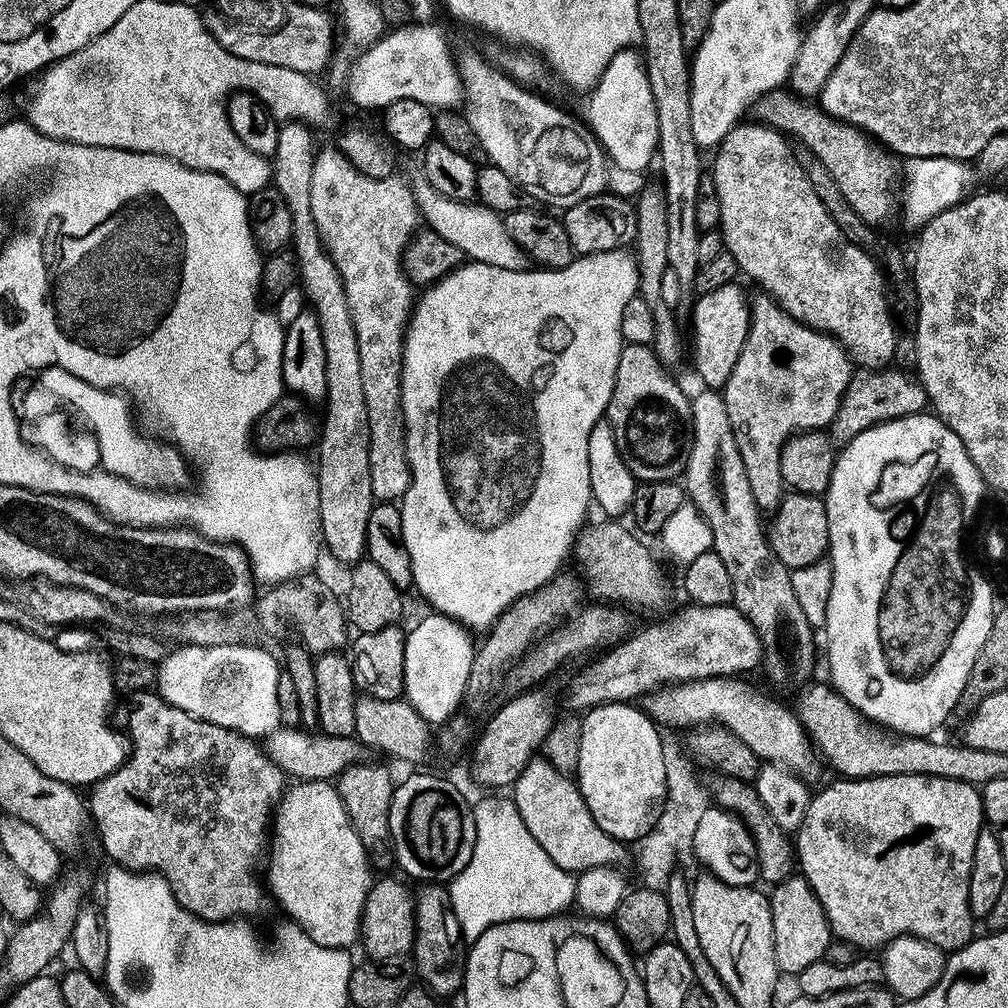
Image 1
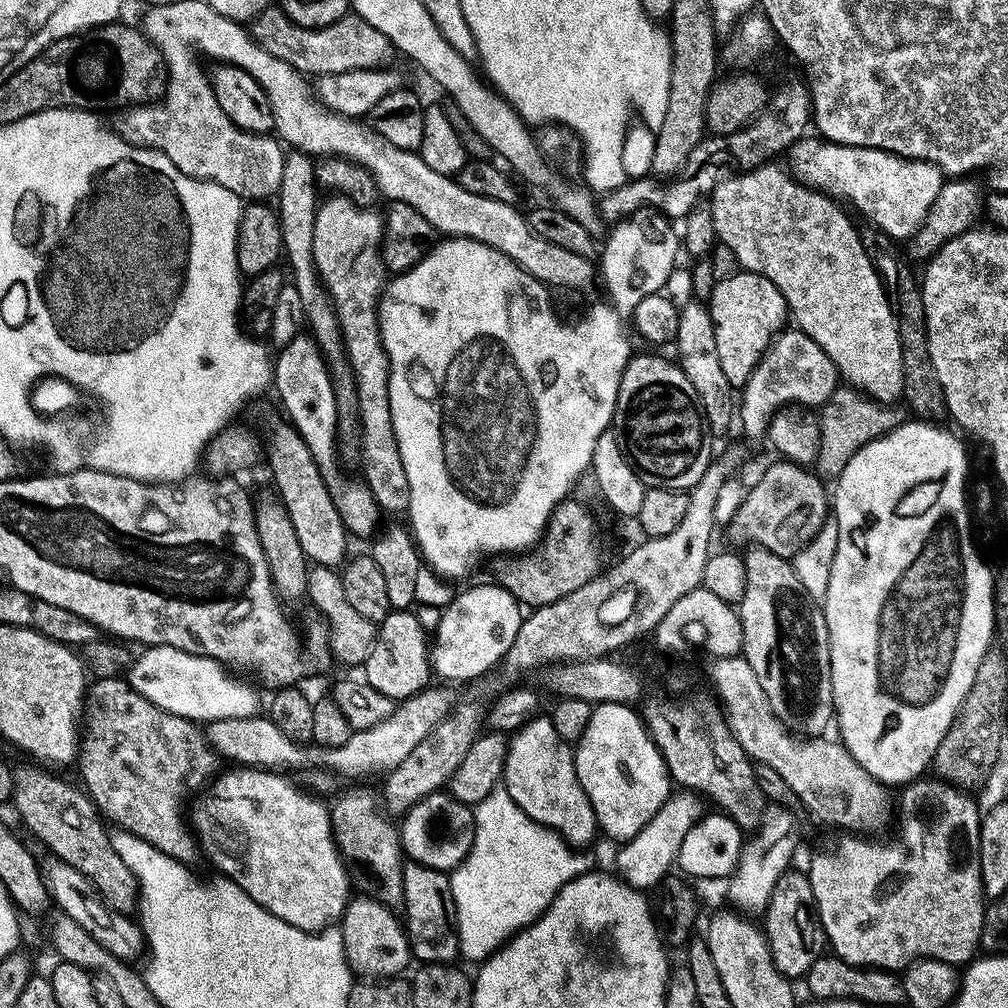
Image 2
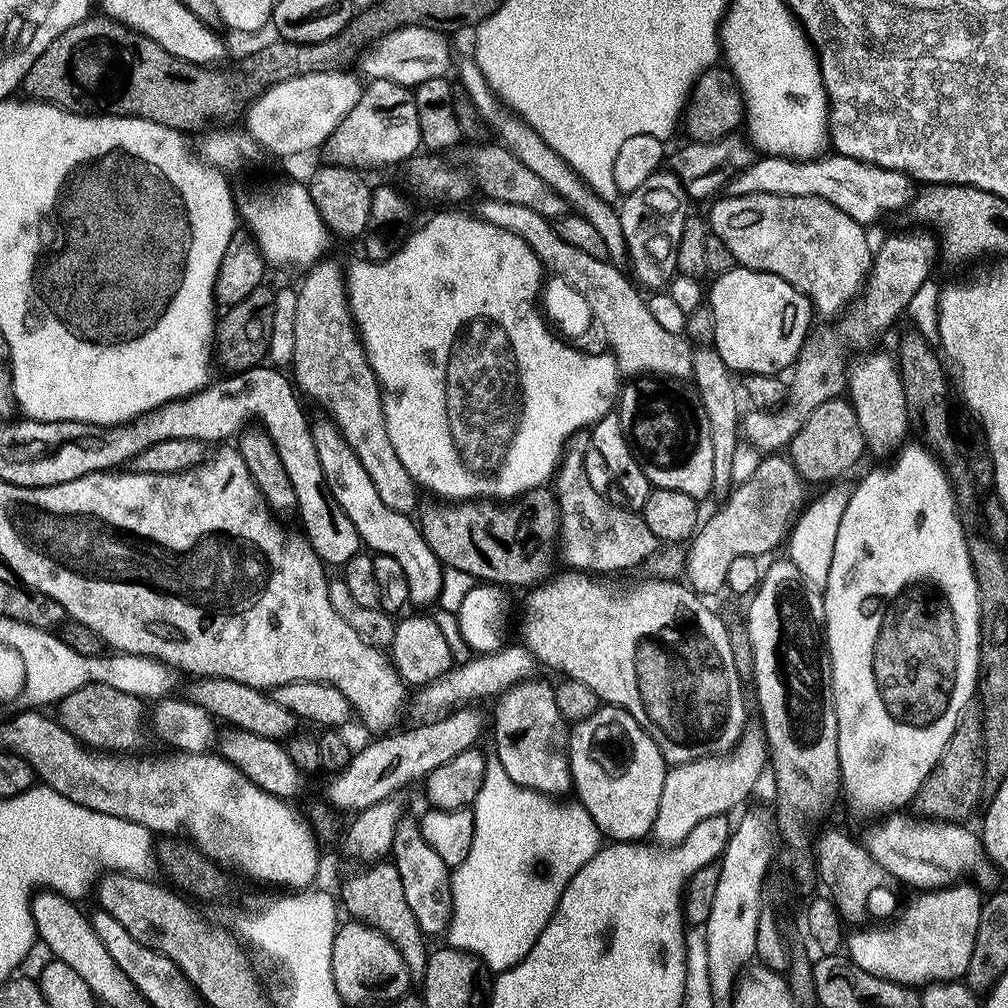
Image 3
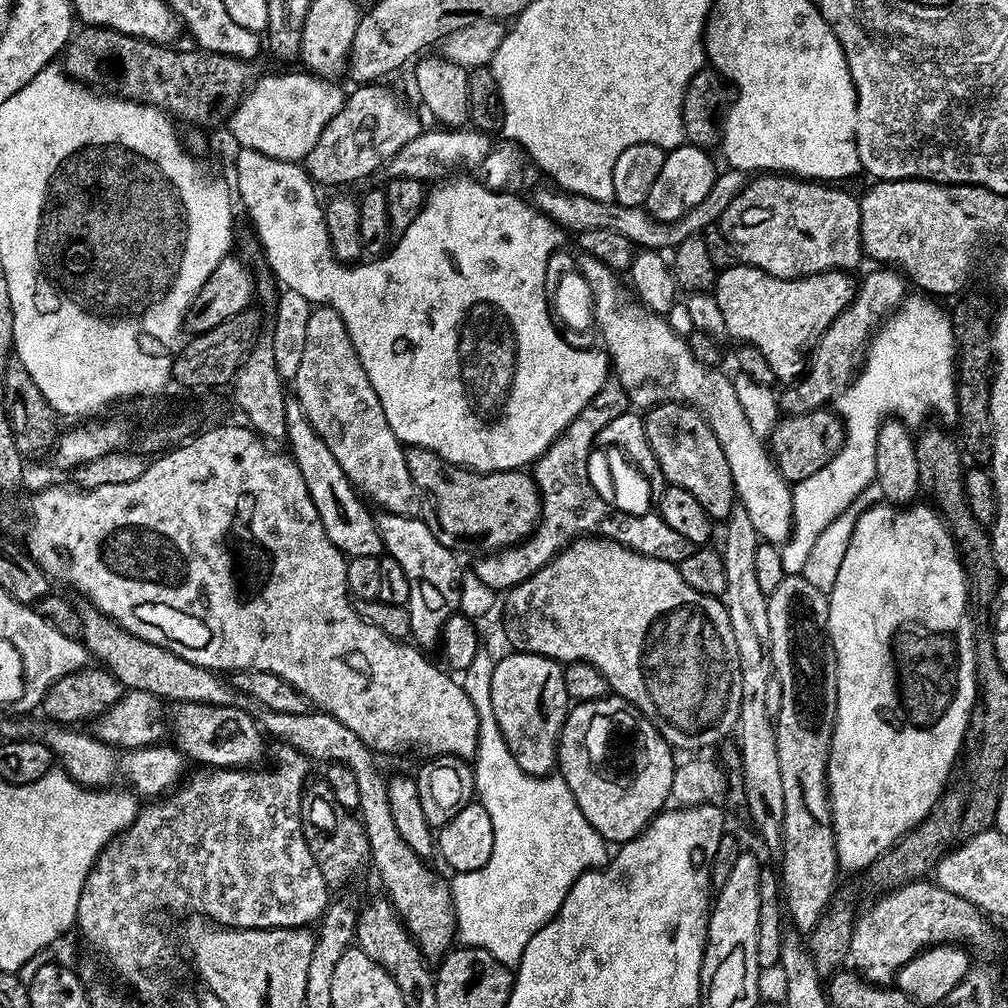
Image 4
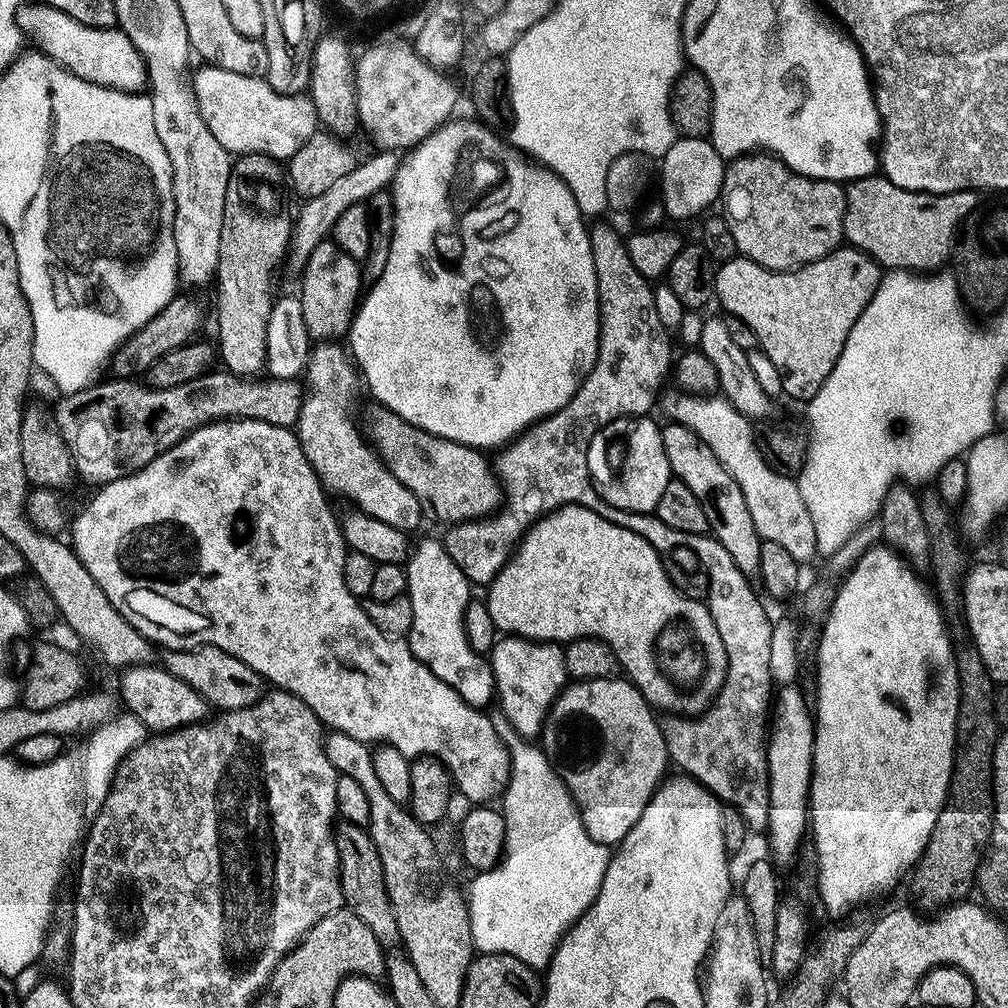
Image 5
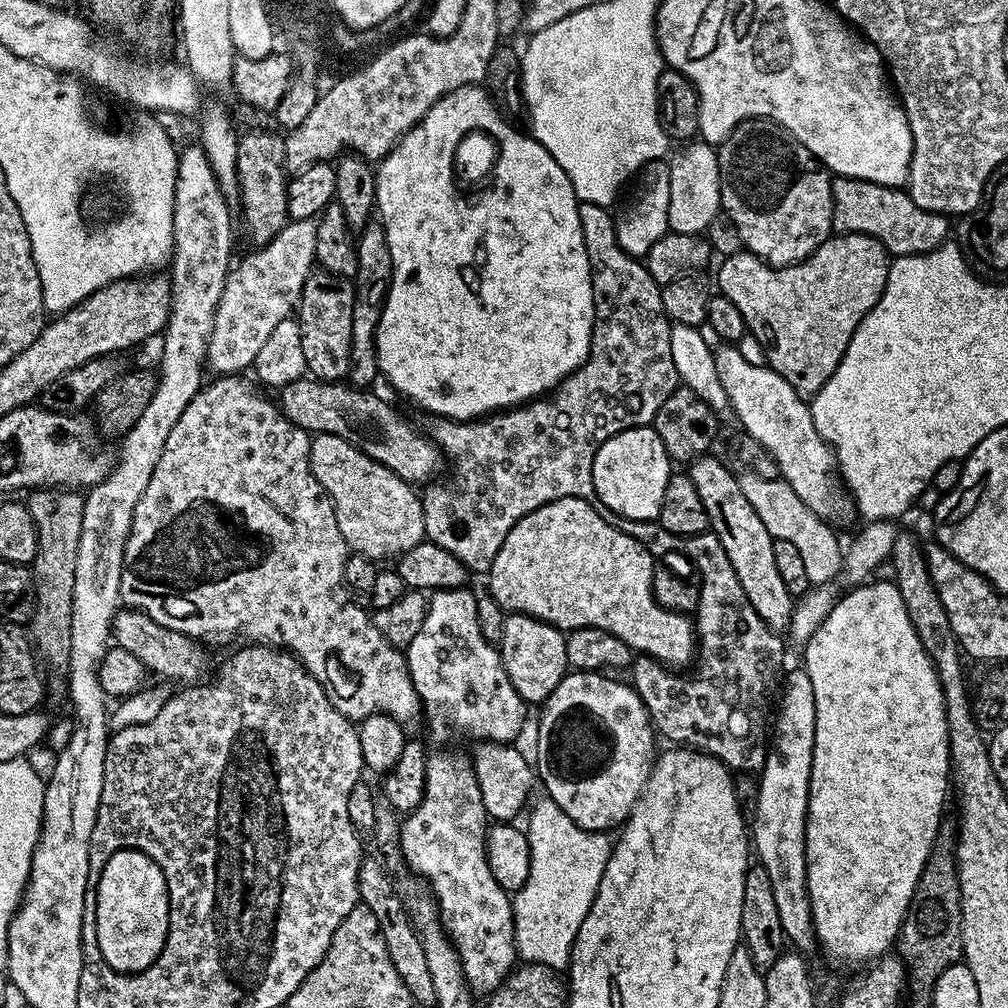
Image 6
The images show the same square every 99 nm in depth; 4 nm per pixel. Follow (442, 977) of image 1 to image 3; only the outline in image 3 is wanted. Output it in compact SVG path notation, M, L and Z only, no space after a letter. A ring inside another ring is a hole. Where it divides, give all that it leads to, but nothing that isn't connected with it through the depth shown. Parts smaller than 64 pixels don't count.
M411 815L403 816L394 830L390 856L398 870L398 878L402 878L406 903L414 913L414 918L418 918L418 926L423 930L425 937L443 937L452 923L452 872L449 864L438 858L434 846L426 842L419 823L415 819L411 820Z

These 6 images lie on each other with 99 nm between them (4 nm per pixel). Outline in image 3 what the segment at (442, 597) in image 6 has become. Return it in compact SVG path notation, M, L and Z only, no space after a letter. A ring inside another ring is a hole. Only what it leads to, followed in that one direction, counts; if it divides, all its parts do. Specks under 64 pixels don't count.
M323 419L312 424L312 437L318 450L318 458L322 462L322 470L328 475L328 482L332 486L334 498L338 498L350 522L354 522L361 541L367 547L369 544L373 553L398 558L402 570L406 573L406 580L410 582L409 601L413 605L435 605L443 589L445 565L426 542L419 523L409 513L386 506L382 494L378 494L376 484L364 469L364 464L356 457L356 451L348 445L348 439L340 433L340 429L331 419Z

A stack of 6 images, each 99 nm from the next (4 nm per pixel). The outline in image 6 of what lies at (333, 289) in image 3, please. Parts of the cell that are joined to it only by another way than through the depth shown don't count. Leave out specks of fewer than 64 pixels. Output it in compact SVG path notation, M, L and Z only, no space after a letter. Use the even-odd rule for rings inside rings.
M322 432L312 436L310 462L312 473L332 500L334 514L338 518L338 530L342 530L342 538L352 552L360 552L377 562L388 562L391 556L399 558L406 550L418 546L425 539L424 502L417 489L409 481L398 478L389 468L370 458L361 448Z

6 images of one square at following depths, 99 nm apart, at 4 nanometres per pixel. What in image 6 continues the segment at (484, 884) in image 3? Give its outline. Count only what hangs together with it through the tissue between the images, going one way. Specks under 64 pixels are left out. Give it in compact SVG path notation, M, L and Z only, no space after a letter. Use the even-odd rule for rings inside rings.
M541 798L534 804L526 823L530 874L512 900L516 951L521 961L564 970L569 967L572 944L594 902L614 844L605 833L579 828L552 800Z

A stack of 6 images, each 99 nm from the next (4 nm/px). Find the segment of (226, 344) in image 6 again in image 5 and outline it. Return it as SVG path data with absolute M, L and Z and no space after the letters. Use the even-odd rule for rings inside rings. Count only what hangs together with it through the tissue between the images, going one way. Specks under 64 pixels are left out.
M381 149L374 153L376 155L366 159L363 163L357 163L353 169L335 181L334 185L319 196L305 199L301 205L299 214L296 214L293 225L292 250L307 258L314 247L331 235L333 226L342 211L354 204L363 203L373 194L385 191L396 179L397 170L400 168L401 155L394 151Z

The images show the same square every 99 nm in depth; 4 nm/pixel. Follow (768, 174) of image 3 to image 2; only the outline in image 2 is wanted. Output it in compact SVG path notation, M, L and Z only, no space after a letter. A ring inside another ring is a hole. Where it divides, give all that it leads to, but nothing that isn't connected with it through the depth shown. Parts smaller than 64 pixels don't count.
M823 138L815 139L800 139L786 152L789 164L787 167L800 183L831 196L837 202L843 202L849 209L857 208L868 219L867 223L871 227L892 237L893 241L907 241L920 229L920 223L924 221L926 214L934 206L934 200L938 198L942 183L940 169L924 160L906 160L903 156L895 156L894 153L884 152L881 148L846 146L832 144Z

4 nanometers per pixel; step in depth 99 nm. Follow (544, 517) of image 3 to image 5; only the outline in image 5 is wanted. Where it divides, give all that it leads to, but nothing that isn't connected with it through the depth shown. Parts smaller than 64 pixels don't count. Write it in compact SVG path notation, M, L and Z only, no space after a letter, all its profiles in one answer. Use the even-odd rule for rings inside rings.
M376 406L373 409L368 416L368 428L366 427L371 447L376 455L384 461L388 473L398 482L402 482L402 486L406 486L406 490L410 490L420 499L421 509L426 504L432 504L432 508L436 508L436 512L440 512L440 522L451 526L462 524L466 520L487 518L501 507L502 485L493 465L484 457L487 455L481 449L471 448L465 444L430 434L426 430L406 422L406 418L394 414L386 407Z

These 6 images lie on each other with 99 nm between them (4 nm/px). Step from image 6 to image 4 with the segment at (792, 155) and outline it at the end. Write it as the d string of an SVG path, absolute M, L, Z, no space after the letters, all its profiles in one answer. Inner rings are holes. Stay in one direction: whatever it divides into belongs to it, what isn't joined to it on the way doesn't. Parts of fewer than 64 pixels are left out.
M760 174L755 178L749 179L744 185L744 189L726 206L726 210L720 216L718 227L728 239L729 246L735 252L735 259L741 264L748 264L752 268L762 270L771 276L777 276L783 280L797 280L799 276L813 276L819 272L834 272L837 270L853 270L860 264L862 257L862 245L860 242L860 201L854 195L843 192L843 187L829 186L824 182L805 182L800 178L793 178L788 174Z

